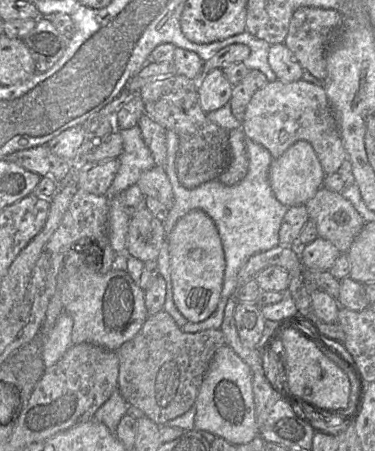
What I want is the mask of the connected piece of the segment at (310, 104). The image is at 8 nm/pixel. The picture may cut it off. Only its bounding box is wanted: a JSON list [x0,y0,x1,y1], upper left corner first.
[241,79,348,175]

